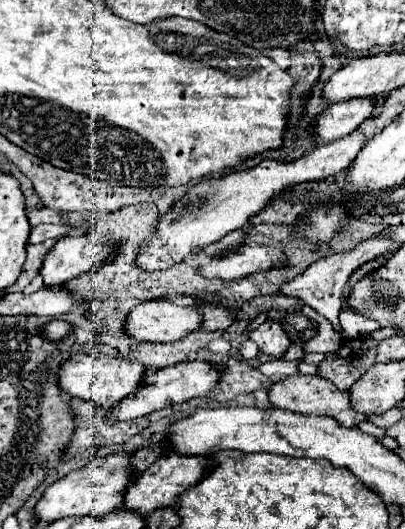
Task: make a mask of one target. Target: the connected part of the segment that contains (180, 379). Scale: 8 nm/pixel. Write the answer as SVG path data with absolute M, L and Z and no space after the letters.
M180 362L168 368L158 370L158 382L156 384L148 384L144 382L142 386L138 386L138 392L132 396L126 396L126 400L122 400L116 407L113 407L109 413L110 420L134 420L138 416L146 416L154 410L162 410L164 406L172 406L172 404L182 404L186 400L192 400L196 396L204 396L220 378L220 372L216 366L208 364L208 362Z

